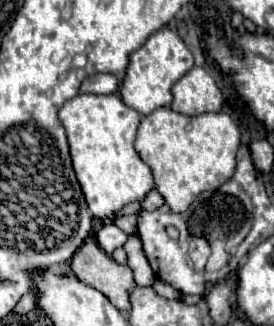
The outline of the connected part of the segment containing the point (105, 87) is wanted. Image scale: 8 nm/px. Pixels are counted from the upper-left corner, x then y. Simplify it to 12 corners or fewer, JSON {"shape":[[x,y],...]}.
{"shape":[[96,74],[82,84],[82,92],[116,94],[114,74]]}

